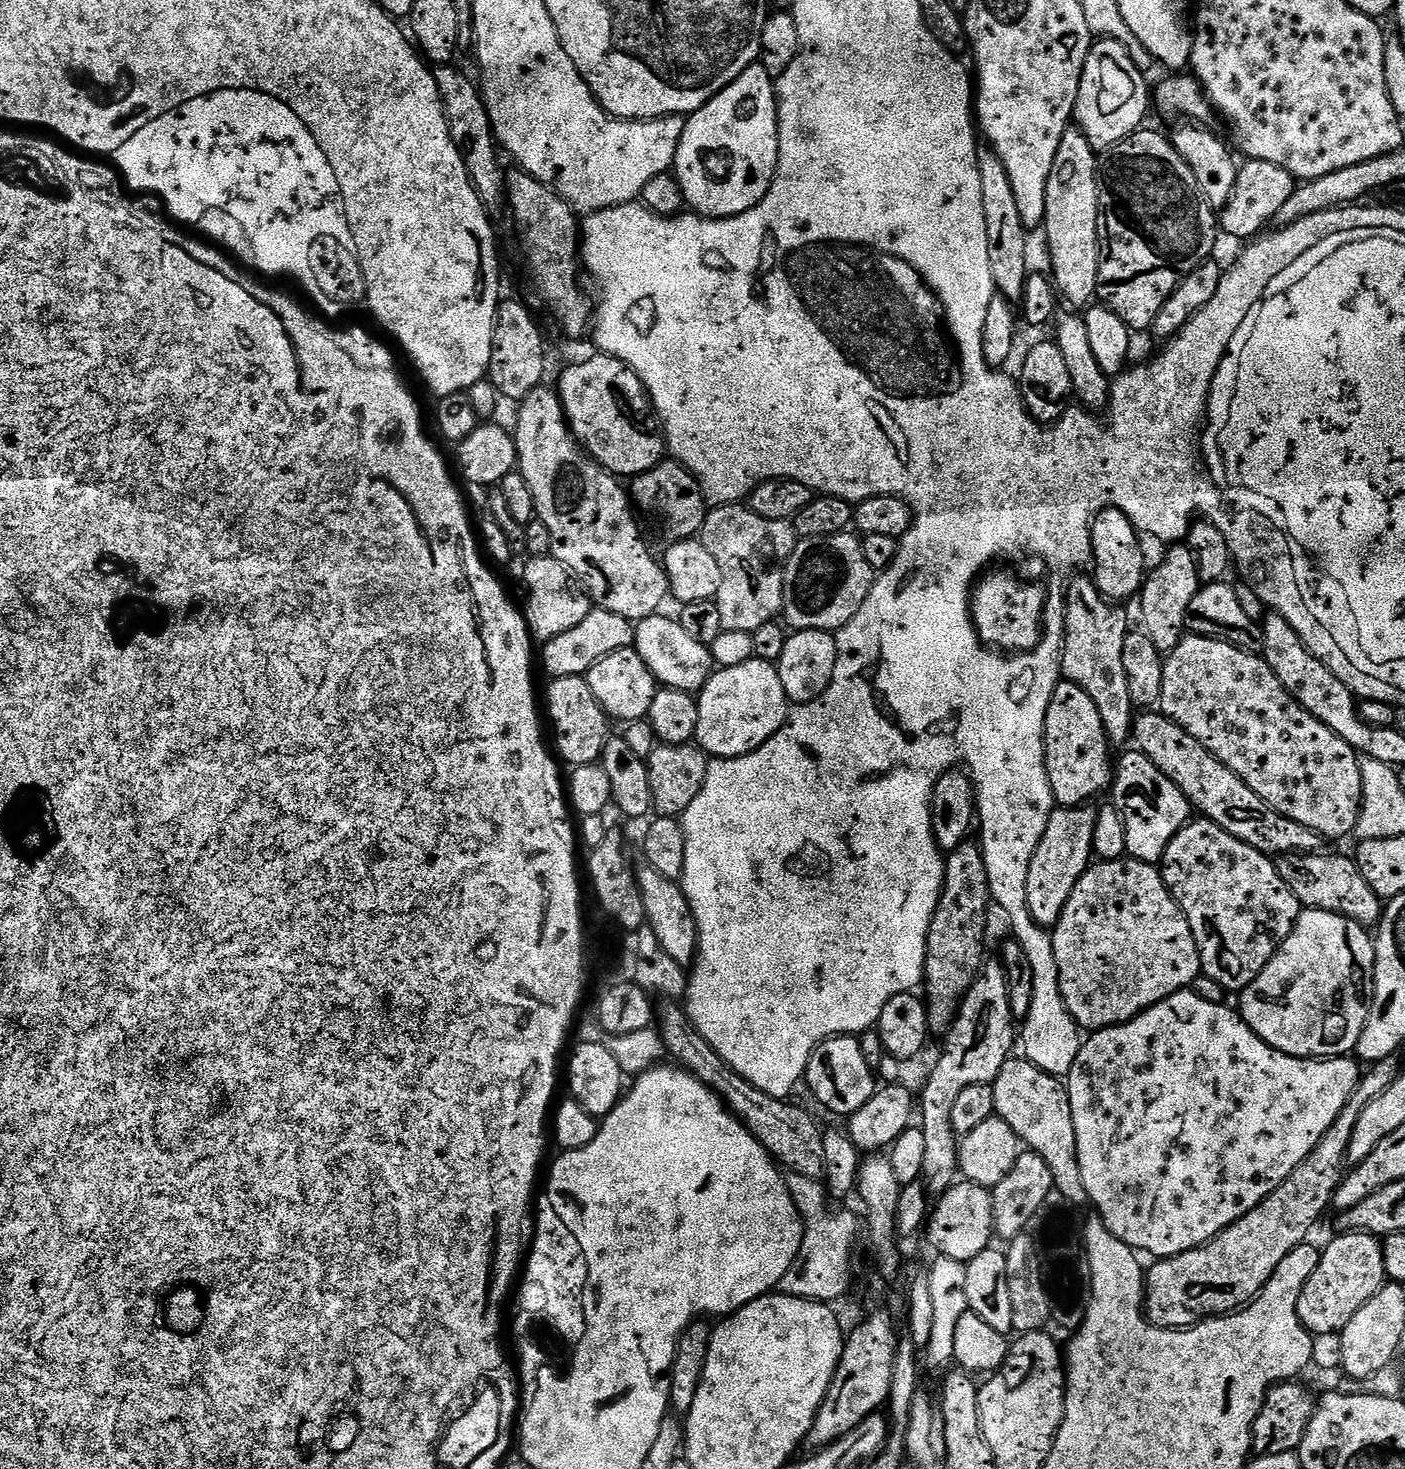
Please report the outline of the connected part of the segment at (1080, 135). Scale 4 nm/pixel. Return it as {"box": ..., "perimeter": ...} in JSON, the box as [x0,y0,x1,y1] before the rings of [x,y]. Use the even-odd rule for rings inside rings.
{"box":[1042,126,1102,304],"perimeter":[[[1070,126],[1066,134],[1062,134],[1062,142],[1058,146],[1058,158],[1054,158],[1050,178],[1046,182],[1046,214],[1042,225],[1043,231],[1048,231],[1048,248],[1052,251],[1051,279],[1061,297],[1064,296],[1072,304],[1093,303],[1097,295],[1096,275],[1100,269],[1102,255],[1102,209],[1100,193],[1102,191],[1102,176],[1096,173],[1097,149],[1090,146],[1086,134],[1078,126]]]}

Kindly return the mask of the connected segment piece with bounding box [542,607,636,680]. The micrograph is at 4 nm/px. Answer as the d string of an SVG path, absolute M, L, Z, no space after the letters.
M593 607L592 612L586 614L586 618L582 618L582 622L578 622L578 626L574 626L574 630L566 630L566 634L558 634L558 638L543 641L544 672L552 680L570 678L571 676L584 676L602 658L606 658L623 648L633 647L635 643L636 629L633 621L622 618L622 614L610 614L610 610L605 608Z

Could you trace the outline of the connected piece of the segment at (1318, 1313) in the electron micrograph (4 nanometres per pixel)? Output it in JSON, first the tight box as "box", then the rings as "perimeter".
{"box":[1296,1232,1386,1337],"perimeter":[[[1346,1232],[1333,1237],[1328,1245],[1323,1245],[1318,1270],[1310,1274],[1302,1298],[1296,1300],[1296,1317],[1313,1337],[1343,1332],[1350,1318],[1354,1318],[1386,1282],[1384,1245],[1377,1237],[1368,1232]]]}

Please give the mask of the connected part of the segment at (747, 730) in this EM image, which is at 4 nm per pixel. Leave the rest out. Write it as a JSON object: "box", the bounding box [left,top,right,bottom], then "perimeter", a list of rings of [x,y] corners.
{"box":[695,658,790,760],"perimeter":[[[753,658],[742,666],[713,671],[698,693],[699,710],[695,743],[709,757],[729,760],[758,750],[784,724],[788,723],[790,701],[782,686],[780,669],[771,660]]]}

